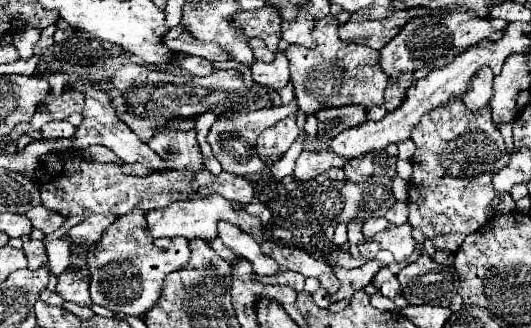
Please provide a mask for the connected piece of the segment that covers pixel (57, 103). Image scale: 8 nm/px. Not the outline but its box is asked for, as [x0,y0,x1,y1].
[44,87,82,121]

